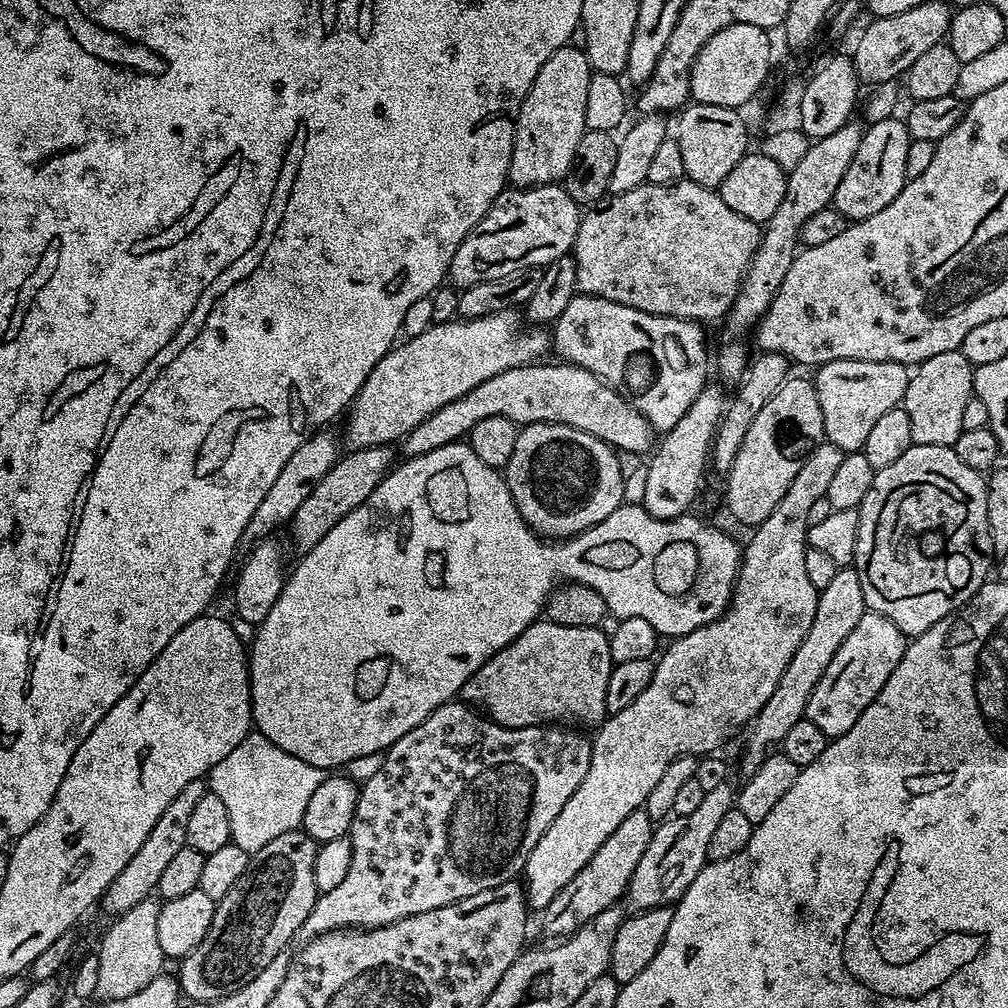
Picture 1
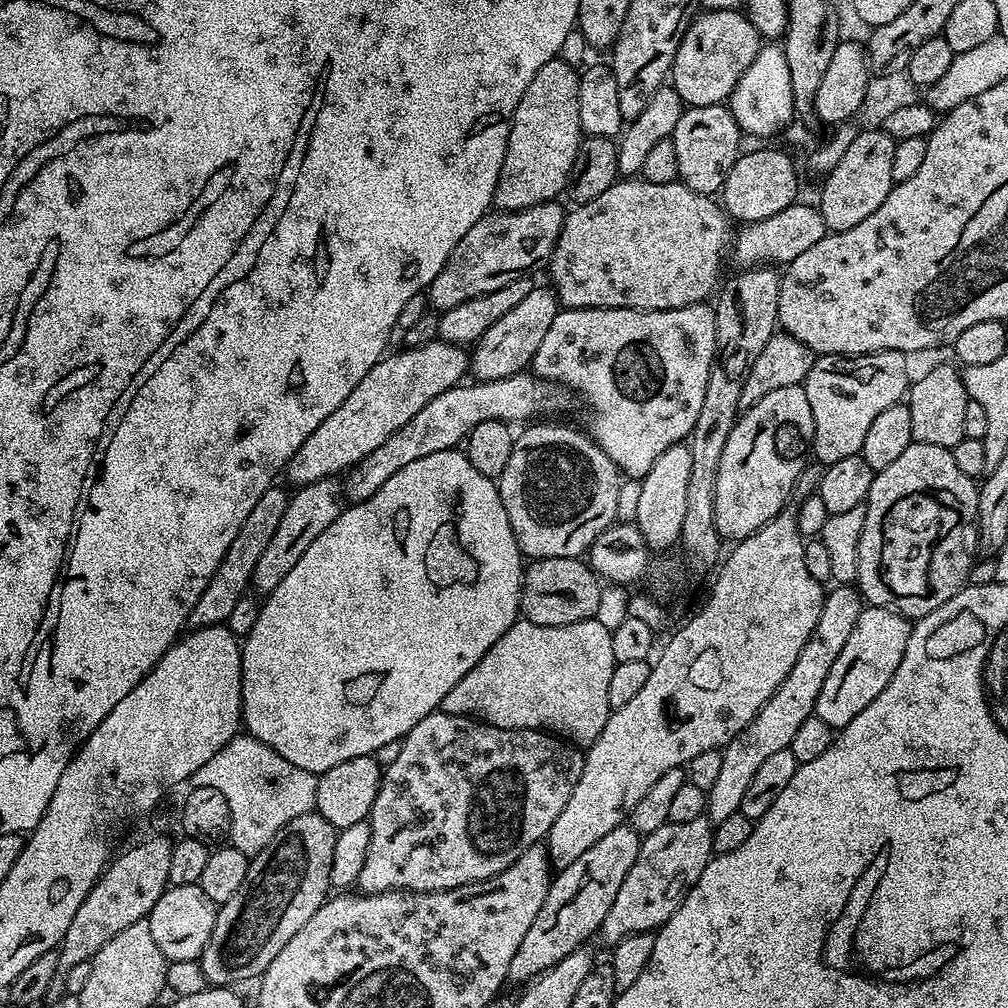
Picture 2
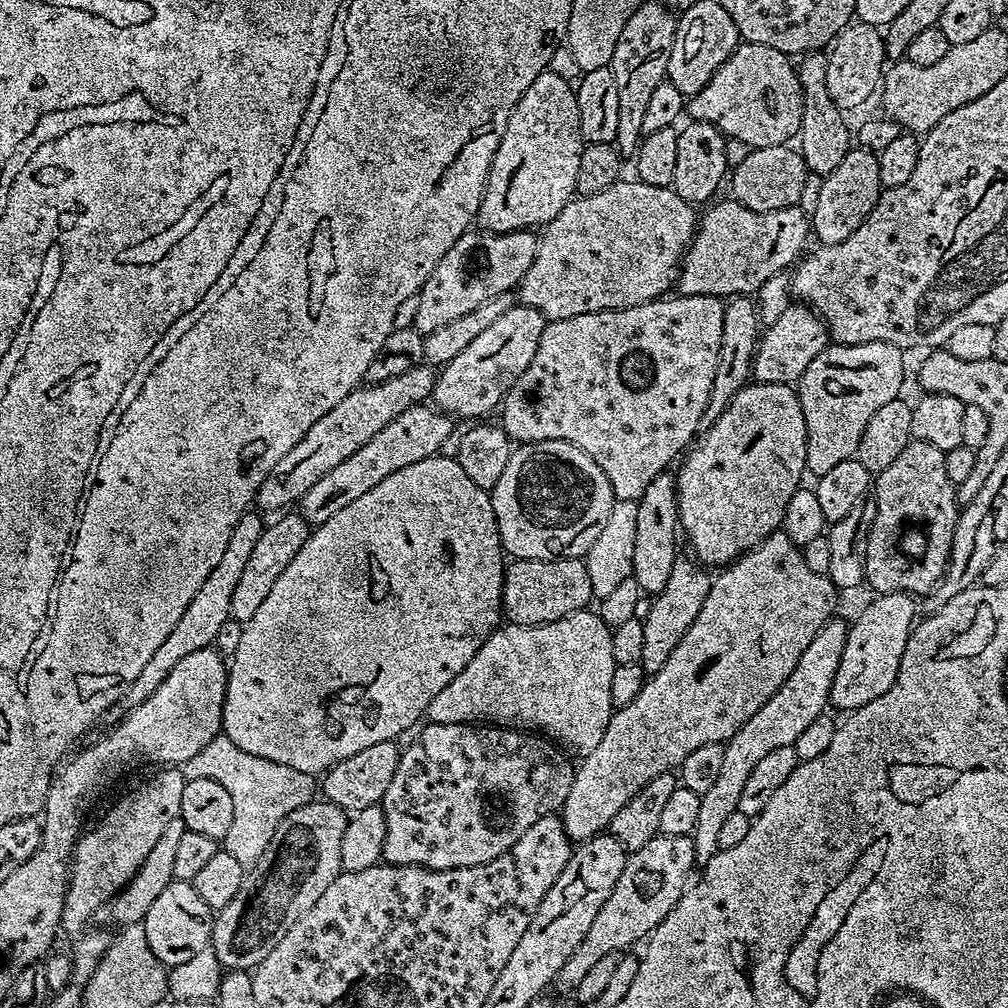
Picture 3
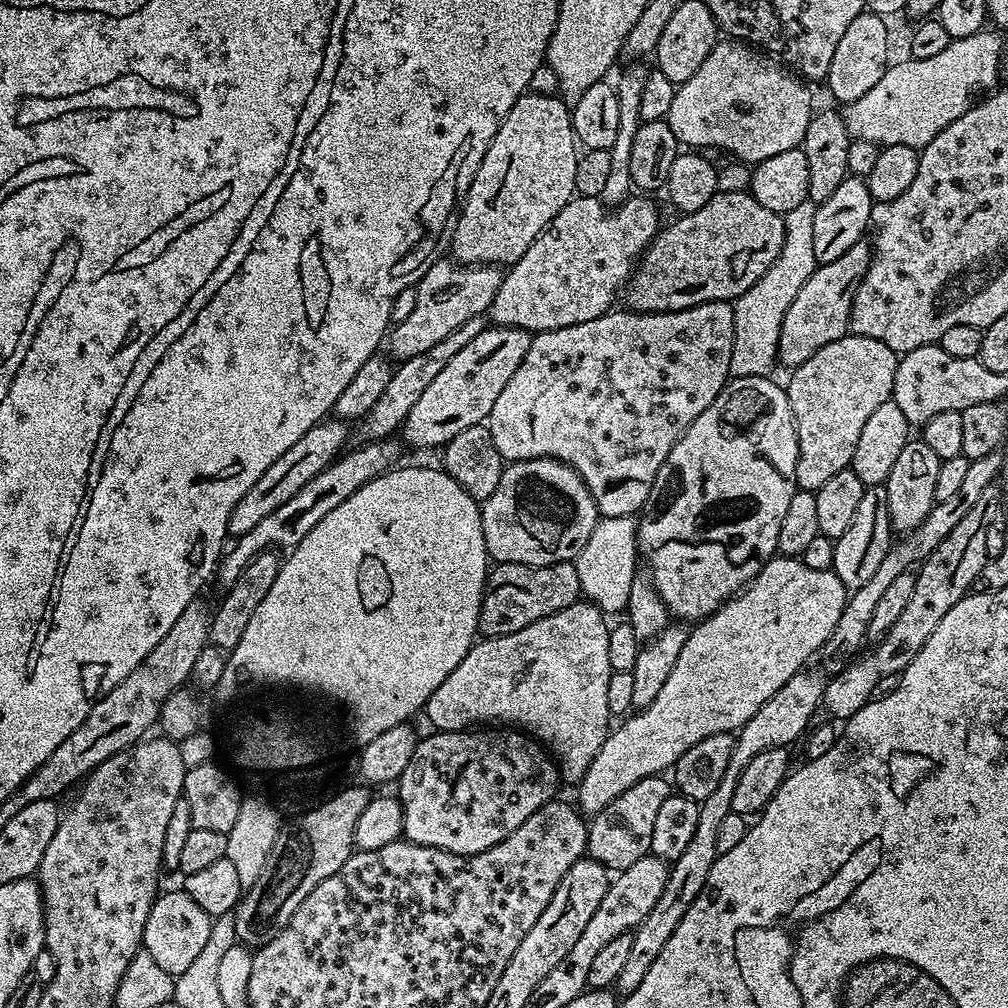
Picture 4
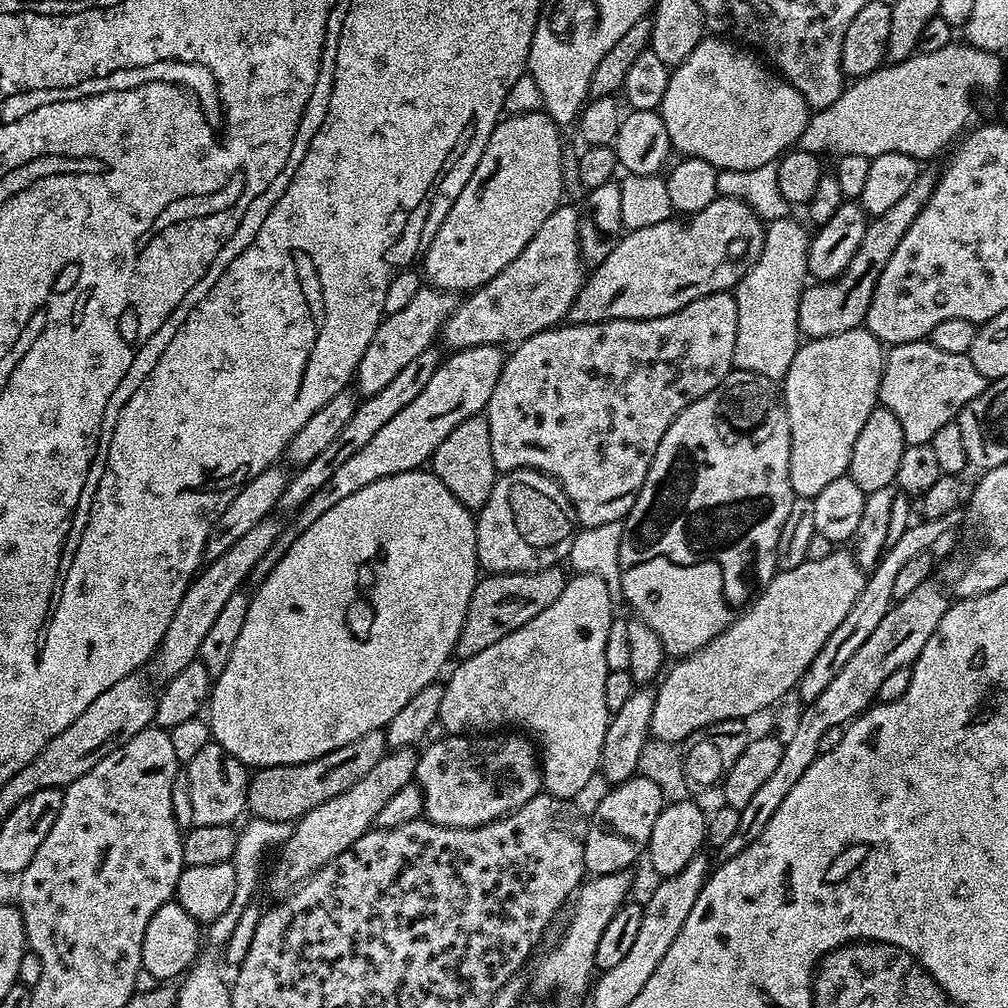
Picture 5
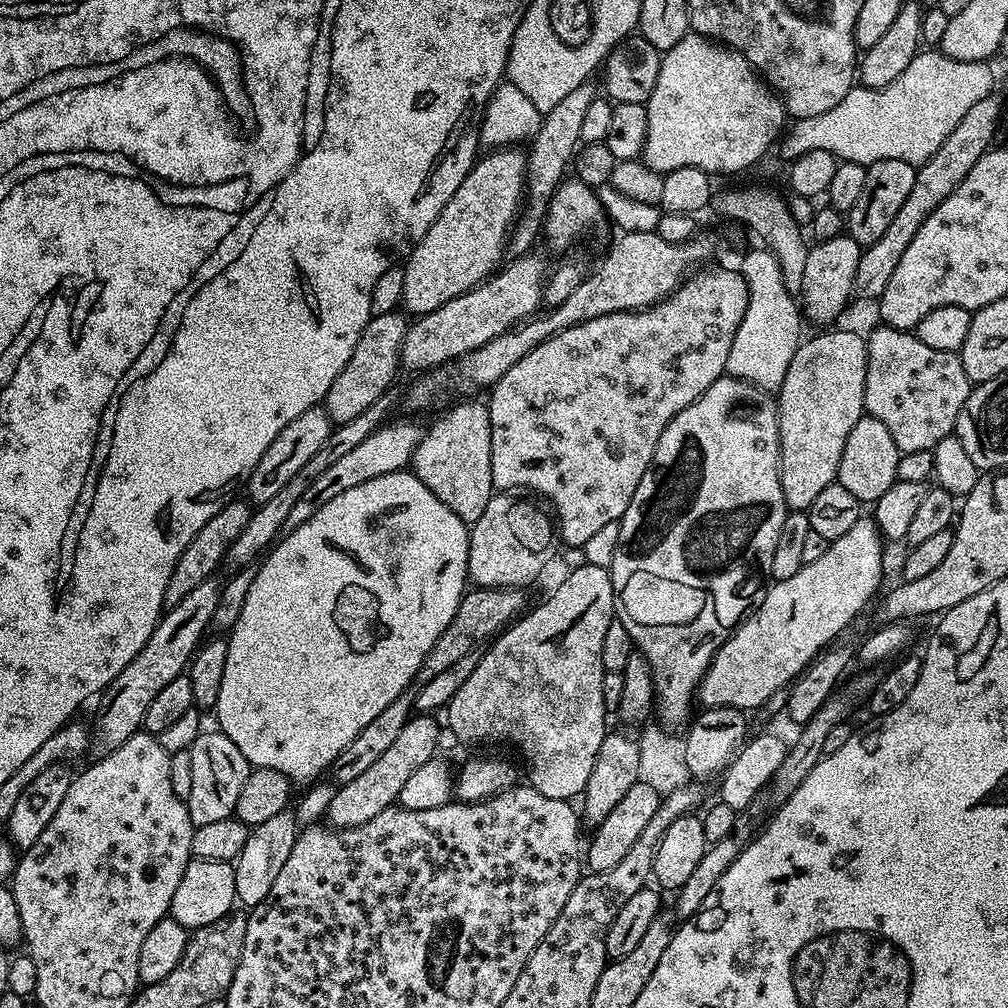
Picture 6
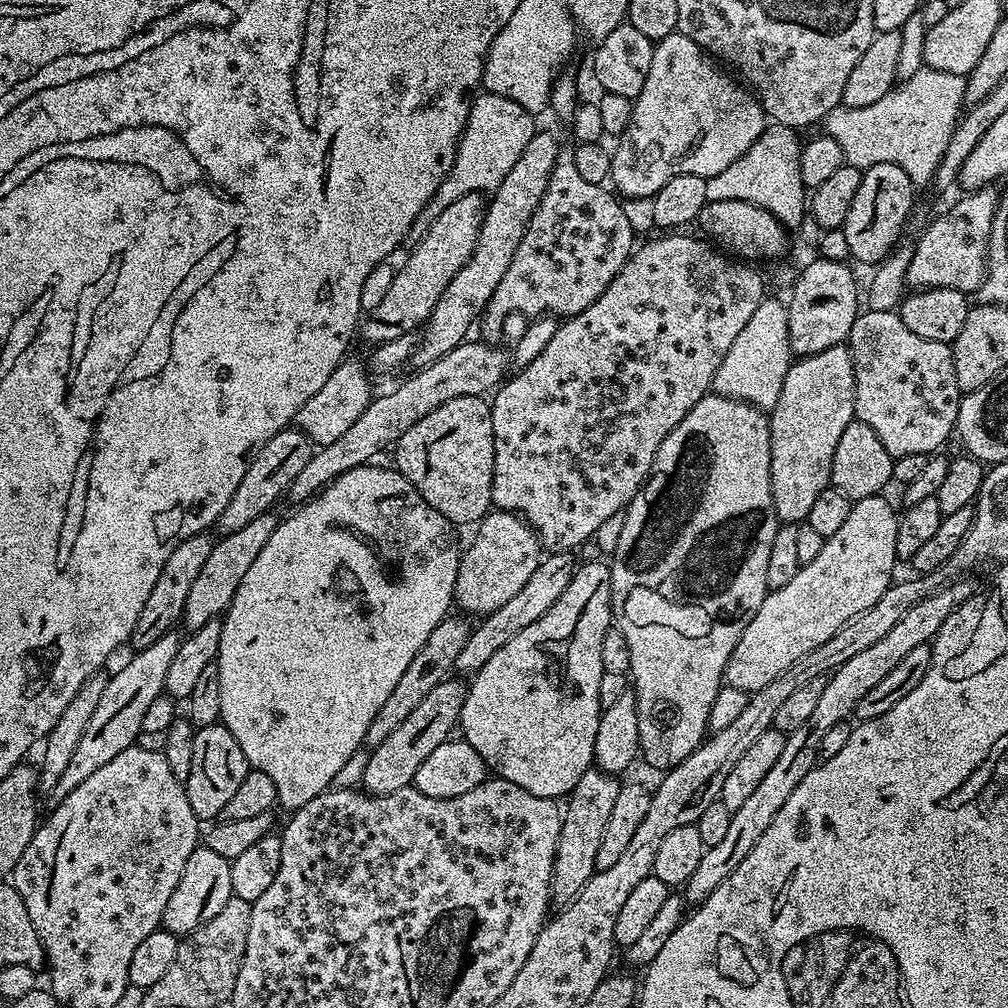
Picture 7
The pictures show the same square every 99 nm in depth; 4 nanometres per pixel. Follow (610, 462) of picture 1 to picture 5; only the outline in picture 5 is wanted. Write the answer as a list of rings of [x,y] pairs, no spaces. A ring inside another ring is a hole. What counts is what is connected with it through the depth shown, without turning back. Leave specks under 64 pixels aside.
[[[520,468],[516,472],[505,472],[497,479],[494,490],[490,494],[488,501],[478,510],[475,517],[476,522],[476,562],[485,573],[495,574],[498,572],[540,572],[543,568],[551,568],[559,565],[569,555],[572,540],[578,531],[576,517],[572,511],[572,503],[568,500],[568,495],[562,490],[562,486],[555,478],[546,475],[544,472],[535,472],[529,468]]]

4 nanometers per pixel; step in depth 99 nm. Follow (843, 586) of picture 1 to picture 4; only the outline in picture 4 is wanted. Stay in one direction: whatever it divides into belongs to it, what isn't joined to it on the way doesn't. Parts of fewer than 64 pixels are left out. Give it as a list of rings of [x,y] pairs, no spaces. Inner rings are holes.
[[[805,666],[798,670],[798,674],[794,674],[794,678],[790,678],[790,682],[786,682],[786,686],[782,686],[782,690],[778,690],[778,694],[766,701],[762,710],[758,710],[758,714],[754,714],[754,718],[750,718],[750,722],[746,722],[735,733],[735,744],[725,774],[715,789],[704,800],[699,801],[698,826],[694,830],[694,838],[690,838],[686,850],[682,850],[682,854],[678,854],[678,858],[671,861],[662,895],[658,897],[658,902],[654,902],[650,914],[646,914],[646,918],[642,918],[640,925],[631,933],[630,955],[614,985],[617,993],[627,994],[634,991],[638,982],[646,978],[646,970],[654,966],[654,958],[662,954],[662,946],[670,942],[670,934],[678,930],[678,922],[686,918],[686,910],[690,910],[694,898],[698,898],[702,886],[706,886],[710,866],[714,866],[718,855],[718,829],[726,819],[726,814],[733,811],[734,786],[746,762],[750,762],[750,758],[754,758],[755,755],[762,754],[762,750],[792,746],[796,739],[799,741],[809,731],[813,723],[812,715],[821,711],[829,677],[823,667],[812,667]]]

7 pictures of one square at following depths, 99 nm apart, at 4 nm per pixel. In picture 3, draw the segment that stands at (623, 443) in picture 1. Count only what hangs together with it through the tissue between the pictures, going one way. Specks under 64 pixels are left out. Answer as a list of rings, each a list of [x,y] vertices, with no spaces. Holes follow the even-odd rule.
[[[425,402],[410,406],[410,410],[402,410],[394,422],[382,426],[366,446],[362,446],[355,454],[350,454],[339,466],[334,466],[298,501],[298,511],[309,526],[326,522],[326,518],[334,518],[338,510],[350,506],[350,502],[362,498],[371,488],[378,486],[382,478],[390,478],[390,474],[403,470],[406,466],[414,466],[414,462],[422,462],[426,458],[437,455],[440,448],[448,440],[452,432],[453,417],[447,412],[437,410],[431,403]]]

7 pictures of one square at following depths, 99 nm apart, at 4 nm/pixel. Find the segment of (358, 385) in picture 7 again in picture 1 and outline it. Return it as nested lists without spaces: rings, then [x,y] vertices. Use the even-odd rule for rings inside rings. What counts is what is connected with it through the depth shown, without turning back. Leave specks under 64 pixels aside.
[[[559,183],[539,184],[533,188],[509,187],[500,193],[500,197],[490,206],[490,210],[466,234],[462,246],[454,254],[448,267],[448,276],[457,289],[463,290],[478,282],[490,282],[490,278],[506,278],[514,270],[527,268],[544,268],[550,262],[569,255],[576,244],[576,235],[582,215],[581,205],[566,194]]]

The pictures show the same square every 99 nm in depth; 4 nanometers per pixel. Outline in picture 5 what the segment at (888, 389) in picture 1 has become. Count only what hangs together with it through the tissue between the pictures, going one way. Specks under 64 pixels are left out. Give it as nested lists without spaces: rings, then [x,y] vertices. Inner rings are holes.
[[[861,326],[817,340],[805,339],[782,381],[790,422],[790,486],[793,497],[817,496],[834,478],[848,475],[854,441],[880,399],[885,345]]]

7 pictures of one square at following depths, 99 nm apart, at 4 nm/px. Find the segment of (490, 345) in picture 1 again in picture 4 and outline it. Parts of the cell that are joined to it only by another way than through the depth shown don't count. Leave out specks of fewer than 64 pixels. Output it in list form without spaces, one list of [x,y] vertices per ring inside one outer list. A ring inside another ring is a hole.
[[[325,418],[306,430],[306,434],[302,434],[302,438],[298,438],[298,442],[294,442],[294,446],[290,446],[290,450],[286,450],[286,454],[282,454],[282,458],[278,458],[278,462],[274,462],[274,466],[270,466],[270,470],[266,470],[266,474],[262,474],[262,478],[258,478],[250,490],[246,490],[246,494],[242,494],[242,502],[238,502],[230,514],[229,537],[246,534],[246,530],[262,522],[266,514],[274,514],[282,502],[290,502],[290,498],[294,498],[294,494],[298,494],[298,490],[302,490],[310,478],[326,470],[326,466],[341,455],[347,440],[350,440],[349,425],[339,418]]]

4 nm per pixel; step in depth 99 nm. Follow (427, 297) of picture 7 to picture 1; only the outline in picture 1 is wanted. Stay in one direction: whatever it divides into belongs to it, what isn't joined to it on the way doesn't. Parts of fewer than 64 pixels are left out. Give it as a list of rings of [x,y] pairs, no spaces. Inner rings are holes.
[[[559,48],[550,54],[550,58],[546,58],[546,62],[542,62],[542,70],[538,70],[538,78],[534,78],[520,112],[516,115],[516,133],[508,171],[508,179],[515,187],[533,188],[539,184],[563,181],[564,175],[570,170],[570,162],[574,162],[574,150],[578,150],[578,142],[582,142],[586,131],[586,94],[590,91],[592,74],[593,69],[582,48]]]

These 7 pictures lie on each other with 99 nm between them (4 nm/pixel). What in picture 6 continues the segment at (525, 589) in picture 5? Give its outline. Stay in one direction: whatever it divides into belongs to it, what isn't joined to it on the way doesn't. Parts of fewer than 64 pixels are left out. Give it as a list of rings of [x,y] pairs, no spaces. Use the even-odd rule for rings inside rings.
[[[477,588],[465,591],[463,598],[460,599],[458,610],[454,618],[450,618],[450,626],[438,634],[438,642],[430,646],[430,654],[426,654],[424,664],[420,667],[419,679],[421,681],[435,678],[437,674],[442,674],[442,670],[450,670],[458,658],[466,658],[479,649],[479,644],[491,641],[501,630],[508,627],[525,611],[523,588]]]

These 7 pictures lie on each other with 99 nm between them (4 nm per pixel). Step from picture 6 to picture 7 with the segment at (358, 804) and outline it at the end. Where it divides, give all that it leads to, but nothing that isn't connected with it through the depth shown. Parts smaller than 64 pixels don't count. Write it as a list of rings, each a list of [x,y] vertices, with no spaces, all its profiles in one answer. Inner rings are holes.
[[[449,678],[444,683],[434,686],[422,702],[418,702],[415,710],[403,720],[398,730],[392,731],[376,748],[369,751],[369,762],[366,764],[363,791],[374,795],[394,794],[394,790],[402,790],[409,787],[415,781],[418,774],[418,766],[426,762],[432,751],[438,750],[448,741],[450,730],[455,724],[459,724],[462,714],[462,702],[466,691],[465,685],[456,678]]]

